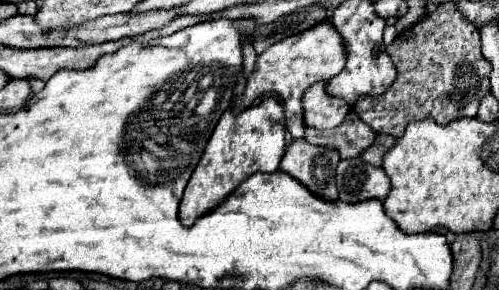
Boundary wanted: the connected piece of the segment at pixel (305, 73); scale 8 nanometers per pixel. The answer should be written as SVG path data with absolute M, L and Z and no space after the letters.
M317 23L317 27L309 27L301 33L289 35L277 43L273 43L269 49L265 49L257 61L251 77L247 79L245 93L235 99L233 109L241 111L249 107L259 95L263 93L277 93L285 103L287 113L287 129L297 139L303 137L305 123L303 123L303 109L301 109L301 97L305 89L309 89L317 81L329 81L339 71L343 71L343 65L347 61L347 47L339 31L333 27L333 23Z

